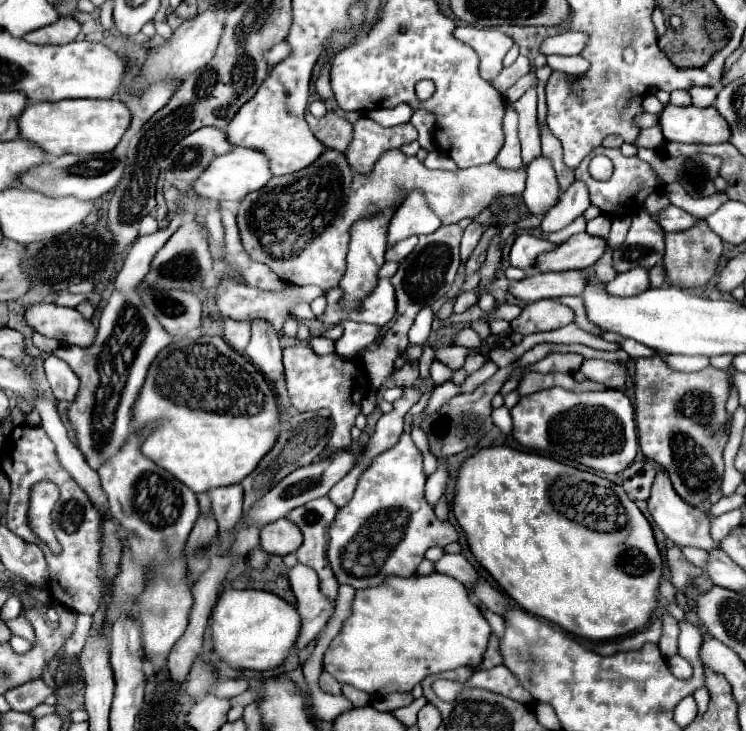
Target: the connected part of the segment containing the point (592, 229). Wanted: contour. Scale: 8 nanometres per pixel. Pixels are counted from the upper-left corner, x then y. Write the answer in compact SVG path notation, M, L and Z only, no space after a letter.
M600 214L598 218L594 218L594 220L588 220L586 232L588 232L588 234L592 234L592 236L598 236L598 238L604 238L604 240L608 240L610 224L612 224L612 218L610 218L608 214Z

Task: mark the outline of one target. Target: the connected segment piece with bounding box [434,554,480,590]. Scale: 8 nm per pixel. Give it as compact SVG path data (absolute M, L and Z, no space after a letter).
M444 554L438 562L434 562L436 572L444 572L456 580L460 580L468 590L478 582L478 572L462 554Z

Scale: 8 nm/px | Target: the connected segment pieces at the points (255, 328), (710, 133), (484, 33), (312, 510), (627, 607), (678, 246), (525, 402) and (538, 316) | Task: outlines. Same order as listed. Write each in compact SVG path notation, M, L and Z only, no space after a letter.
M252 320L252 336L244 352L268 380L276 382L276 378L282 376L284 368L282 368L282 348L278 342L278 332L266 320Z
M666 104L658 114L658 124L662 126L664 138L668 142L700 142L700 144L720 144L728 142L730 130L728 122L720 118L714 106L672 106Z
M458 26L454 36L474 48L480 58L480 74L484 80L492 80L502 70L502 60L506 52L512 48L512 38L502 34L498 27Z
M324 496L320 500L312 500L304 506L298 506L288 514L288 518L300 528L304 536L302 546L296 550L300 564L306 564L318 572L322 592L332 600L336 598L338 582L336 578L332 578L332 570L328 566L326 544L328 544L328 526L332 524L336 512L338 512L336 506L332 506L332 502L328 502L328 498Z
M488 446L488 448L480 448L474 456L466 458L460 464L456 486L454 486L452 512L456 516L458 526L466 534L468 548L470 548L472 556L476 558L476 562L482 568L486 568L490 572L490 576L502 586L502 590L512 600L516 600L518 606L524 608L526 612L540 616L540 618L546 618L546 620L562 626L566 632L580 636L580 638L586 638L586 640L594 640L594 642L620 638L624 634L632 634L636 630L642 630L648 624L648 618L650 618L652 610L656 608L656 600L658 600L656 588L658 588L658 582L662 576L662 558L660 558L660 550L656 546L656 540L654 540L654 534L652 534L648 520L642 516L642 512L634 504L634 500L630 500L628 494L624 494L624 488L620 484L614 484L602 476L588 472L588 470L580 470L580 468L562 464L562 462L548 458L548 456L528 454L522 450L514 450L510 446Z
M704 220L696 222L690 230L682 232L668 232L664 236L666 254L664 254L664 268L668 274L668 284L680 288L704 288L710 278L716 274L718 260L722 256L722 240L716 236Z
M548 388L530 396L522 396L510 414L514 420L512 436L522 446L564 460L580 462L592 470L618 474L632 464L638 452L634 408L622 390L570 392L566 388Z
M538 300L538 302L526 304L522 308L522 314L516 316L510 324L514 332L528 336L534 332L558 330L570 324L572 320L574 320L574 312L568 306L556 300Z

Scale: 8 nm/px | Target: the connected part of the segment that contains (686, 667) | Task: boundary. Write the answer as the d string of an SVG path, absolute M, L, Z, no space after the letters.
M680 654L668 658L668 668L676 678L684 678L684 680L692 678L692 664L686 658L682 658Z

